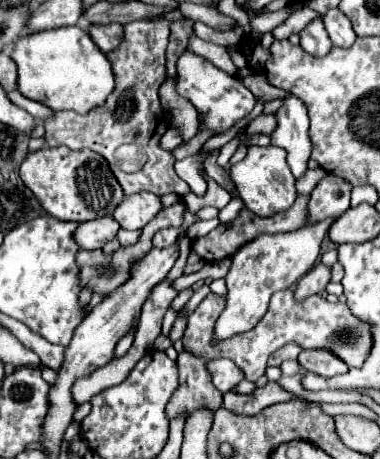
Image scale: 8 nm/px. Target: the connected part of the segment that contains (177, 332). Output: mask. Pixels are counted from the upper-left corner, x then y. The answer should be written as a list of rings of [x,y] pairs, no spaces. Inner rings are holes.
[[[178,316],[175,320],[175,323],[169,333],[169,338],[172,343],[174,343],[176,340],[181,339],[183,336],[183,333],[187,326],[187,320],[185,320],[186,317],[184,316]]]

